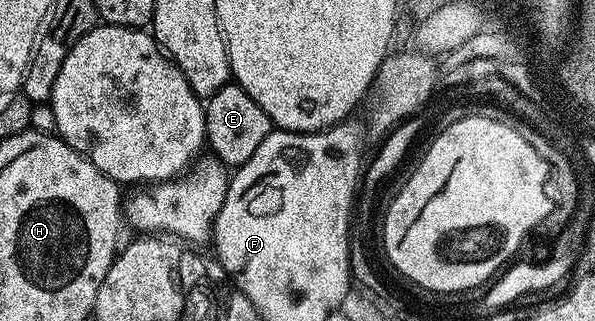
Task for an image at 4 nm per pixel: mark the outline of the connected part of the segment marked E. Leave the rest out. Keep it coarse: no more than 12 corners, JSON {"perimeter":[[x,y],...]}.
{"perimeter":[[236,83],[204,102],[205,140],[226,167],[274,132]]}

